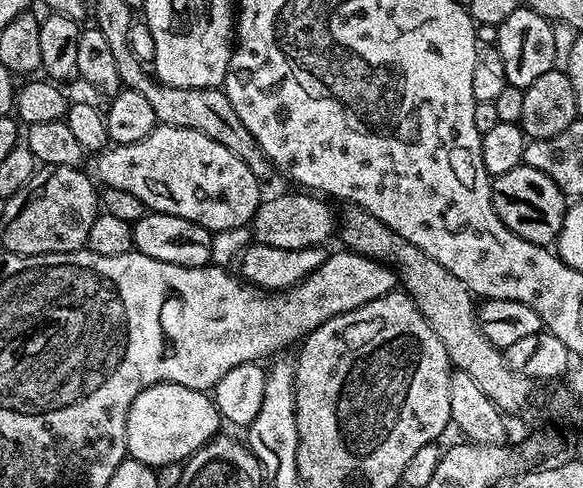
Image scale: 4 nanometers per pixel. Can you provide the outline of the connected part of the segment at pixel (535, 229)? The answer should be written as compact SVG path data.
M521 165L492 179L492 204L500 220L515 235L531 243L548 245L562 229L566 196L550 177L546 177L546 173Z

